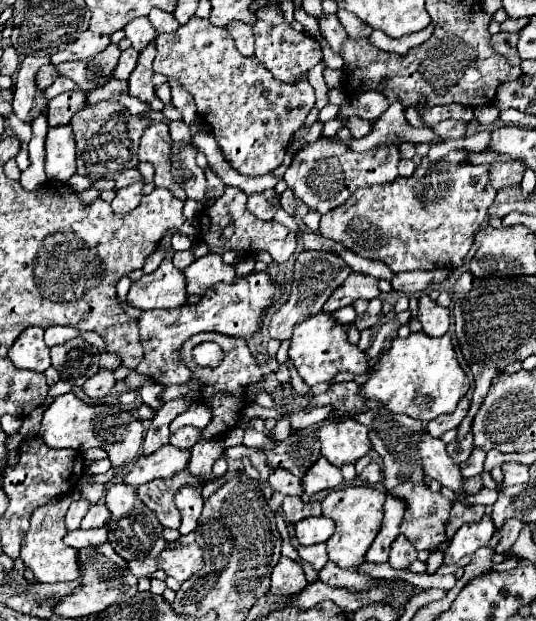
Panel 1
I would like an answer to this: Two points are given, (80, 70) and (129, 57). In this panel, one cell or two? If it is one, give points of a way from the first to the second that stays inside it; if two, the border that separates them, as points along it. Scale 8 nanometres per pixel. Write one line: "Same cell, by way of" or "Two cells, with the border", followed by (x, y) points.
Two cells, with the border (112, 79), (114, 69), (116, 68), (116, 65), (119, 63), (121, 54), (123, 52)

